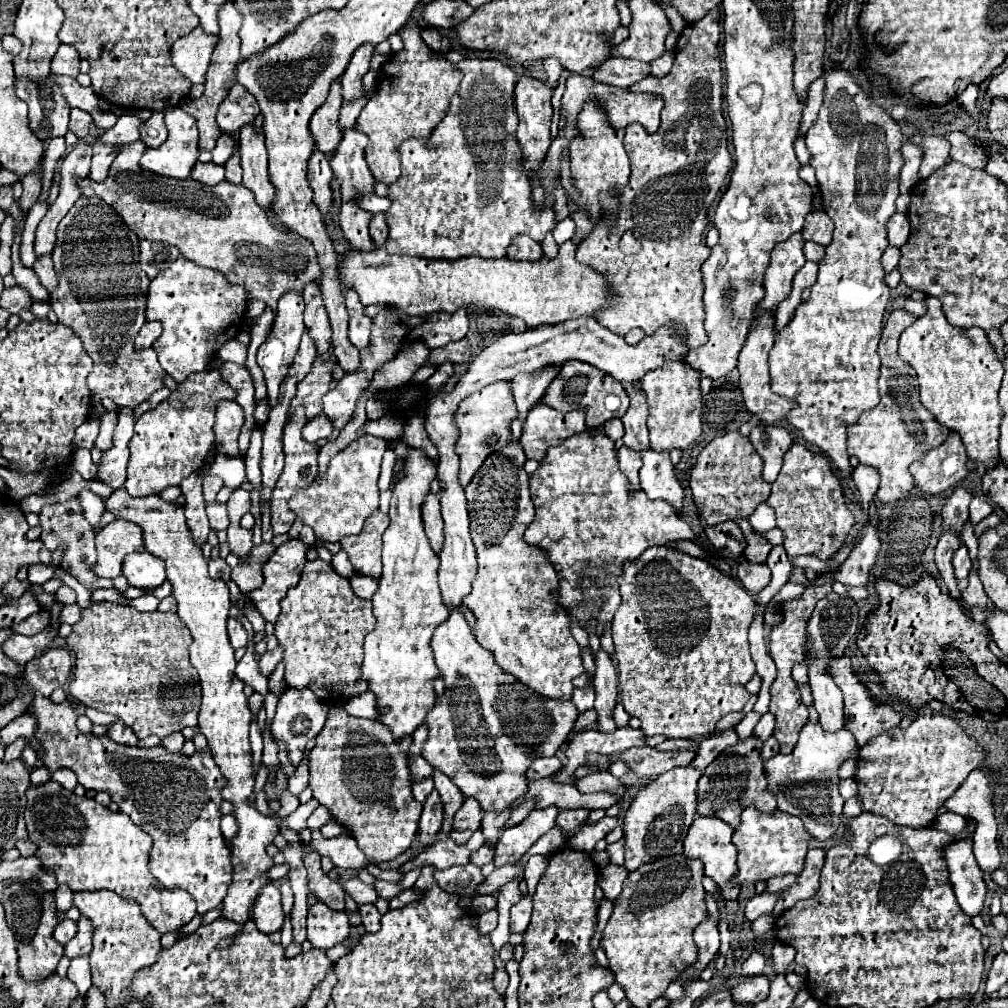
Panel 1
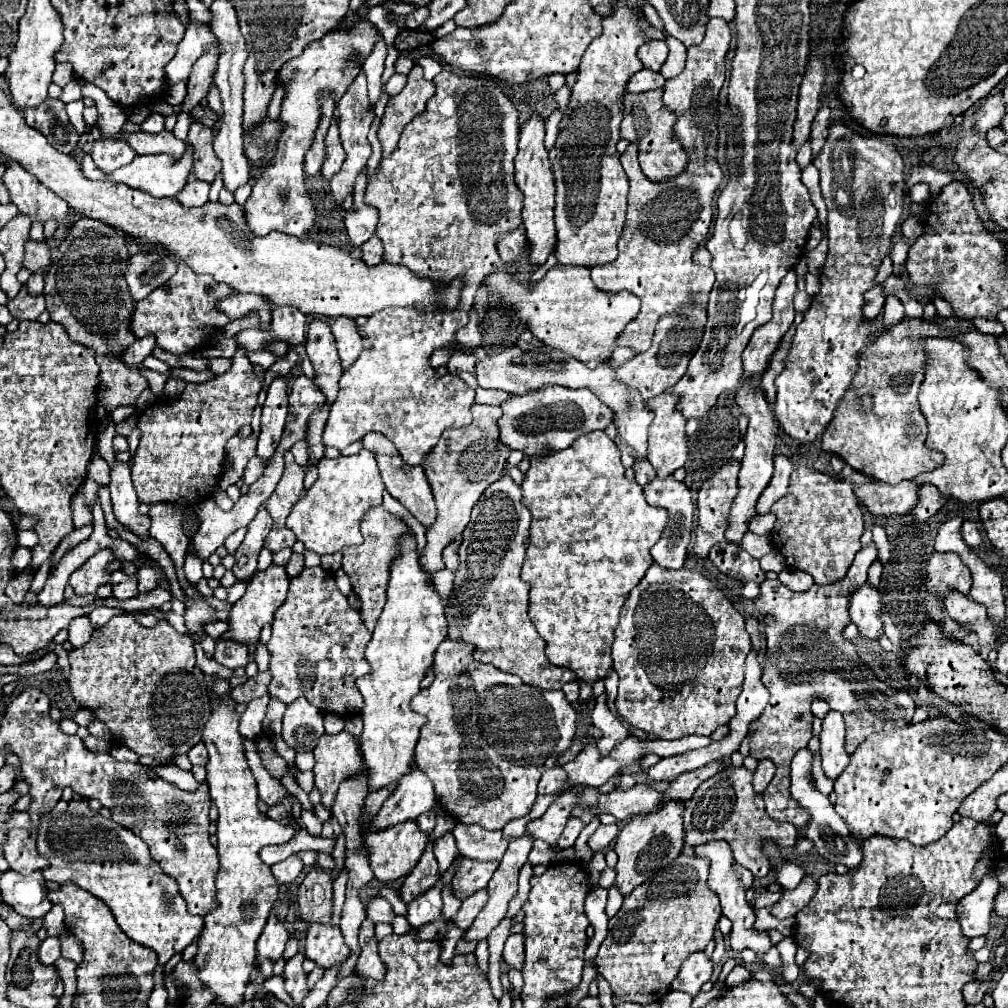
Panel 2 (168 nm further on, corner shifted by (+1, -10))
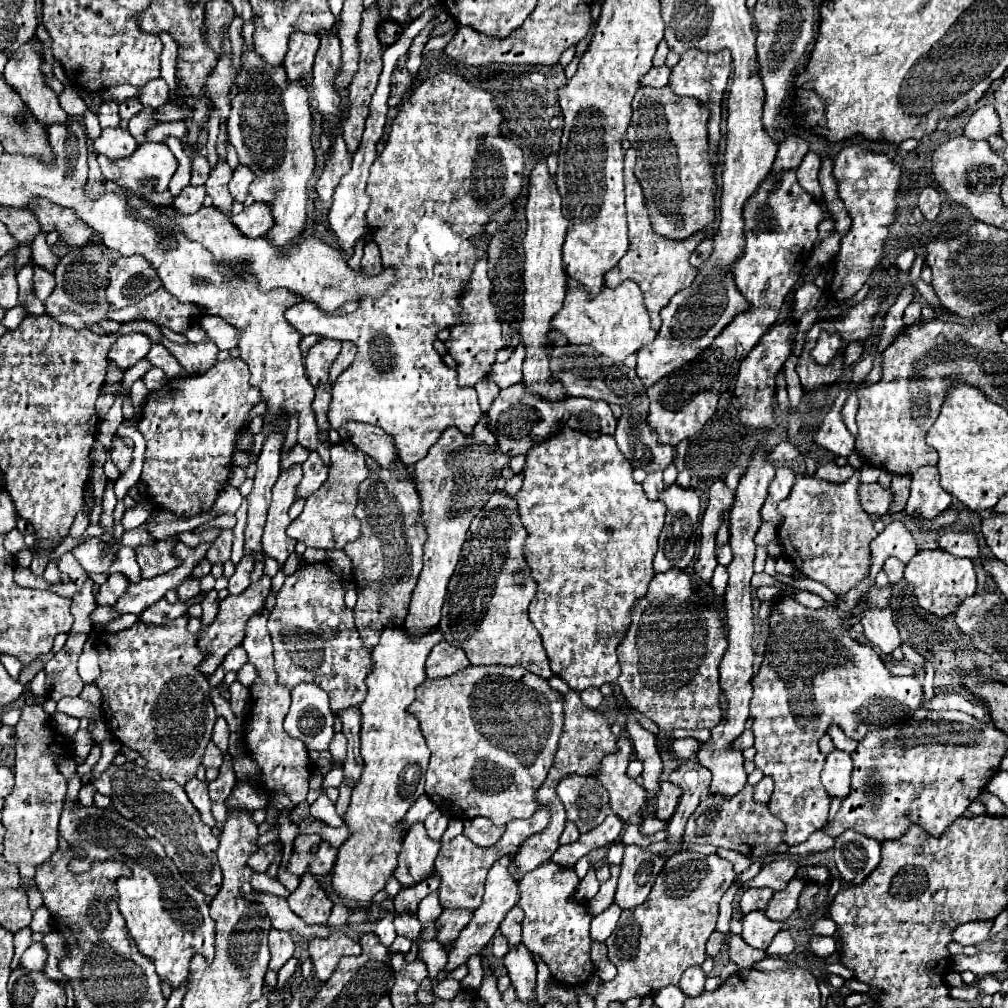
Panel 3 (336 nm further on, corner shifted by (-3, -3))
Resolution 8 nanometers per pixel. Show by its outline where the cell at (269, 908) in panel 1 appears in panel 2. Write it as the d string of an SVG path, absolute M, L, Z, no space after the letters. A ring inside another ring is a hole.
M272 911L268 917L268 923L258 939L258 955L260 959L270 959L270 961L278 961L284 953L286 941L290 939L284 923L276 917L276 913Z

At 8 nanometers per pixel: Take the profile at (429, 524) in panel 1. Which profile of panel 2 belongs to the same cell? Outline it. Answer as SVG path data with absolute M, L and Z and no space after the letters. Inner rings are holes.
M368 433L364 439L362 439L362 445L364 449L372 451L376 461L378 461L378 467L380 467L380 473L382 473L382 481L388 489L388 493L398 499L422 525L432 525L434 519L436 519L436 507L434 507L434 499L432 499L432 491L430 491L430 485L428 485L428 479L424 475L424 469L418 465L418 467L412 467L408 463L402 461L402 457L398 455L398 449L380 433Z

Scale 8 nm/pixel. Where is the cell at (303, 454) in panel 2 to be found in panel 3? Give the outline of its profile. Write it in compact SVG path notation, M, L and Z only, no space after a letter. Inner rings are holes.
M296 444L296 446L290 450L288 456L282 456L282 460L280 460L280 468L286 470L290 464L302 464L306 458L308 458L308 450L302 448L300 444Z

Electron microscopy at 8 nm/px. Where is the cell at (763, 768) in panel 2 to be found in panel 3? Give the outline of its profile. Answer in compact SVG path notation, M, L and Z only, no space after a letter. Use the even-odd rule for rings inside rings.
M764 776L756 788L754 788L754 800L758 802L768 802L770 800L770 794L772 794L772 778L770 776Z

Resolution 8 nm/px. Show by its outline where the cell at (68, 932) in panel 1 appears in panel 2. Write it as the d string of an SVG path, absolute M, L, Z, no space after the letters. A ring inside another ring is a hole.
M48 937L46 941L40 943L40 947L38 947L38 963L52 965L58 957L60 957L60 939Z

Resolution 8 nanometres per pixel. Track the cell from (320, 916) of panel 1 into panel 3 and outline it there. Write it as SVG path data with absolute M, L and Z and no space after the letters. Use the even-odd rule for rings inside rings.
M330 928L330 936L312 938L308 942L308 952L314 962L316 978L326 982L344 956L360 956L360 944L348 938L344 932Z

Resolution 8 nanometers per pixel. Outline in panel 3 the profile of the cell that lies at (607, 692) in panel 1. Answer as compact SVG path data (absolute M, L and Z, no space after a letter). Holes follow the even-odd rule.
M622 732L618 736L618 752L604 756L602 772L598 774L598 780L610 794L610 808L624 822L630 816L638 814L646 800L644 788L626 774L630 756L632 756L632 744L630 744L628 736Z

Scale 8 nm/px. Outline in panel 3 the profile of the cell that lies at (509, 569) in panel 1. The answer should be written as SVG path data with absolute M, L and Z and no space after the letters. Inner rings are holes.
M494 490L470 524L460 562L448 584L448 598L444 600L438 626L448 644L466 652L470 664L522 666L536 676L552 678L554 672L550 672L542 640L528 618L528 604L536 594L536 582L524 560L526 538L528 532L522 526L516 498L504 490Z

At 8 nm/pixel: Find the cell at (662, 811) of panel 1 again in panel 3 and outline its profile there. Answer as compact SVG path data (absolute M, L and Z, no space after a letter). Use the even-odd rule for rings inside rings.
M628 844L624 850L624 860L620 864L620 878L614 902L620 908L640 906L664 866L666 858L654 852L638 852L636 844Z

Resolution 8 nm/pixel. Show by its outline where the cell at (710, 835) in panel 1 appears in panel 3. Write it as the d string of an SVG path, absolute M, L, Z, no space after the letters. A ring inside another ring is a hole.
M748 912L742 916L742 938L746 944L754 946L754 948L762 948L766 950L768 944L772 942L772 938L784 930L784 922L776 922L776 920L770 920L764 912Z

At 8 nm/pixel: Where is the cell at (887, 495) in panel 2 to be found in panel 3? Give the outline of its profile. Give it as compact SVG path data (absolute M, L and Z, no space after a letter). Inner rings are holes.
M872 482L872 484L862 484L860 490L860 502L862 502L862 508L868 512L868 514L874 514L874 516L884 516L890 512L890 506L894 502L894 492L892 488L886 488L882 486L880 482Z

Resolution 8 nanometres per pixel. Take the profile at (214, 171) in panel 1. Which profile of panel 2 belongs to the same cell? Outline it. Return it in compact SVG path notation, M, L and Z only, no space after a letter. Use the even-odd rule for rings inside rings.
M190 179L186 183L186 187L178 193L178 201L182 203L182 207L202 207L206 201L208 201L208 191L210 191L210 185L204 183L204 181L198 181L198 179Z

